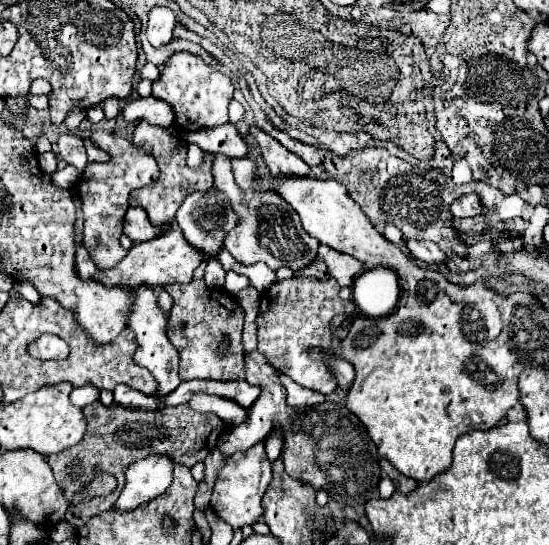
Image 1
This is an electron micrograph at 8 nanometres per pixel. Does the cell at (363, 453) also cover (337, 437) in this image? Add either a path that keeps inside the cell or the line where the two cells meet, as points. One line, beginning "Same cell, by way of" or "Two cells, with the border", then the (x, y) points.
Same cell, by way of (354, 441)

